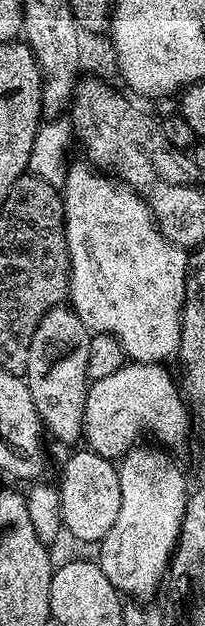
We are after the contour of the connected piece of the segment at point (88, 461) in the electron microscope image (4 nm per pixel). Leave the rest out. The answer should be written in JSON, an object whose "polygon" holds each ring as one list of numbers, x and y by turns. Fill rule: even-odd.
{"polygon":[[80,448,80,453,75,453,63,465,63,474,57,480,59,498,61,499,61,511,63,512,63,527,69,534,72,533,79,541,102,542,105,535,117,523,117,515,121,515,121,479,116,462,110,457,102,457,92,453,90,449]]}

